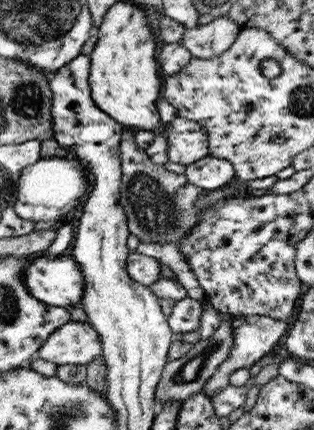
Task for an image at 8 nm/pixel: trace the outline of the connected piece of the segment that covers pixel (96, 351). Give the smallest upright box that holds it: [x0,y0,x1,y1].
[36,321,101,366]

